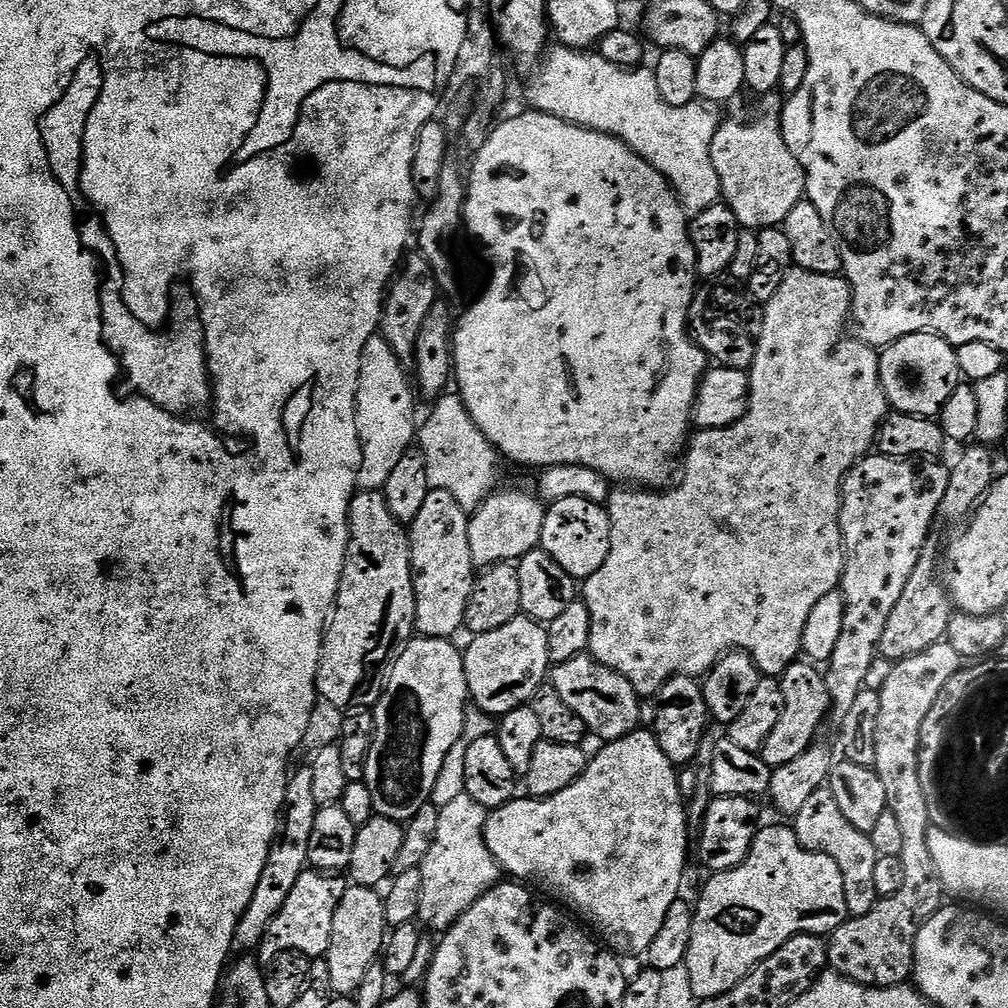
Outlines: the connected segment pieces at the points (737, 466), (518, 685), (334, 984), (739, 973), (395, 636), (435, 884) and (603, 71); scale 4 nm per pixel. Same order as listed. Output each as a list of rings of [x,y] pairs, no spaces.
[[[793,267],[786,274],[782,286],[778,286],[778,294],[774,294],[774,298],[770,298],[763,308],[764,325],[760,328],[760,341],[756,344],[756,352],[754,348],[750,356],[750,398],[744,417],[725,428],[697,431],[687,441],[686,455],[682,460],[684,477],[677,488],[656,491],[624,486],[616,490],[620,492],[613,491],[606,501],[610,518],[610,554],[606,554],[602,570],[582,584],[582,599],[590,610],[588,652],[610,670],[622,674],[622,678],[626,678],[626,682],[630,682],[630,686],[634,686],[642,698],[655,697],[662,685],[676,676],[703,677],[719,662],[721,656],[733,650],[750,652],[752,661],[765,677],[779,677],[781,672],[797,663],[801,655],[802,630],[806,630],[810,610],[814,610],[820,599],[837,591],[842,584],[844,535],[840,529],[840,487],[848,471],[873,451],[876,432],[890,411],[880,381],[880,358],[877,349],[863,344],[859,338],[840,340],[844,336],[844,324],[846,328],[852,311],[852,286],[843,275],[814,274]]]
[[[523,614],[515,616],[506,626],[490,630],[490,634],[472,636],[463,649],[464,669],[471,703],[479,711],[499,718],[510,710],[525,707],[532,695],[550,676],[550,661],[546,650],[547,627]]]
[[[345,887],[342,902],[334,910],[334,934],[330,938],[328,955],[330,986],[336,996],[352,996],[362,986],[366,970],[381,959],[386,939],[384,898],[375,888]]]
[[[772,824],[769,828],[761,827],[750,846],[750,854],[742,863],[707,878],[708,885],[701,890],[700,901],[695,901],[694,904],[692,937],[686,957],[694,994],[700,1002],[726,994],[732,987],[738,986],[790,938],[803,932],[827,937],[850,918],[846,910],[846,890],[838,862],[826,854],[803,848],[796,837],[796,829],[792,826],[783,828],[780,824]]]
[[[357,491],[348,507],[348,549],[346,550],[346,562],[340,579],[340,589],[336,592],[336,603],[330,613],[330,619],[324,633],[324,645],[320,647],[320,665],[316,675],[316,691],[319,699],[328,704],[333,704],[339,710],[351,710],[353,708],[371,709],[380,701],[380,695],[384,692],[384,686],[392,667],[392,661],[397,655],[398,649],[413,639],[416,626],[416,595],[414,594],[414,582],[412,581],[412,546],[409,533],[405,525],[399,524],[390,514],[390,506],[386,506],[386,498],[383,491],[366,492]]]
[[[466,794],[440,809],[434,846],[430,846],[430,854],[426,854],[419,867],[422,902],[418,920],[421,925],[447,930],[463,912],[474,906],[474,902],[478,902],[478,898],[482,898],[482,894],[501,883],[502,869],[488,849],[484,837],[485,823],[486,809]]]
[[[563,46],[553,47],[545,55],[538,71],[528,84],[529,109],[545,112],[576,124],[579,128],[589,128],[595,132],[605,132],[630,146],[646,162],[655,166],[657,171],[668,179],[668,185],[676,192],[680,205],[689,217],[697,216],[711,204],[721,199],[718,174],[712,165],[712,143],[718,127],[715,111],[707,107],[689,106],[664,112],[636,112],[636,75],[631,68],[619,68],[606,62],[598,54],[588,50],[577,50]]]

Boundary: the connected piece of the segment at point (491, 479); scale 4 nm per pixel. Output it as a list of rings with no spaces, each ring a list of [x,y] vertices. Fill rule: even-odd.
[[[445,394],[433,404],[436,405],[433,406],[432,413],[425,420],[423,417],[418,428],[418,448],[424,453],[429,489],[446,490],[446,494],[451,494],[454,502],[458,502],[458,506],[462,506],[465,512],[471,514],[479,508],[484,499],[501,487],[502,457],[496,447],[484,437],[482,430],[478,430],[474,418],[470,418],[470,414],[466,410],[464,399],[459,394]]]

